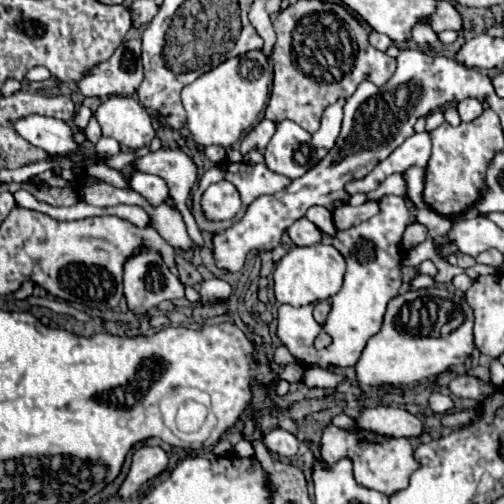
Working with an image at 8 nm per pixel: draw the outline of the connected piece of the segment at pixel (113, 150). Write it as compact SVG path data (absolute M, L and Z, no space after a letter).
M101 137L96 143L96 152L102 155L113 156L120 153L120 144L113 138Z

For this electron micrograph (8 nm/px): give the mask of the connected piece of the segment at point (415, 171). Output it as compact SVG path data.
M410 166L404 174L406 186L408 186L408 196L410 200L418 206L418 208L430 208L424 200L424 184L426 184L426 168L418 168L418 166Z

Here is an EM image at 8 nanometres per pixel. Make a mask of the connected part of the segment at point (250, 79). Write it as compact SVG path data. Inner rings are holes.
M252 50L244 56L230 58L196 78L182 90L182 104L188 112L188 128L200 146L220 144L224 148L240 140L242 132L254 124L266 108L272 84L272 64L262 50Z

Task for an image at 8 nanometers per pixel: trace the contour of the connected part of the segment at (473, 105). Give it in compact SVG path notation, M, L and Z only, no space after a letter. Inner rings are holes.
M466 98L462 102L458 102L458 114L462 118L462 122L470 122L474 118L478 118L484 112L482 102L478 102L476 98Z

